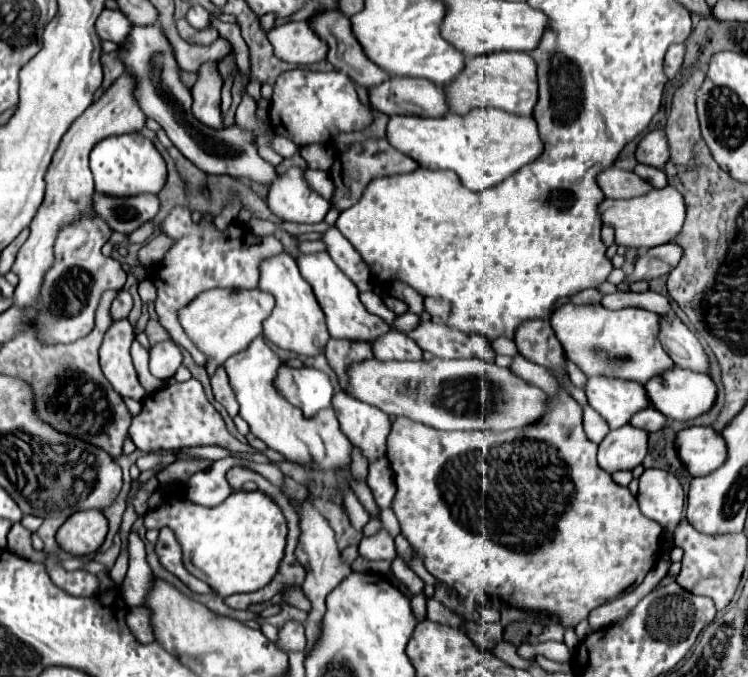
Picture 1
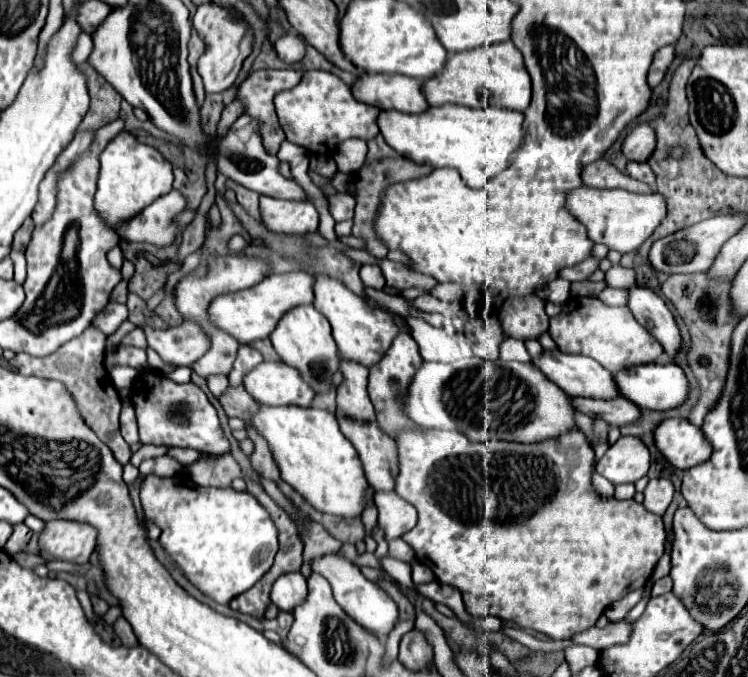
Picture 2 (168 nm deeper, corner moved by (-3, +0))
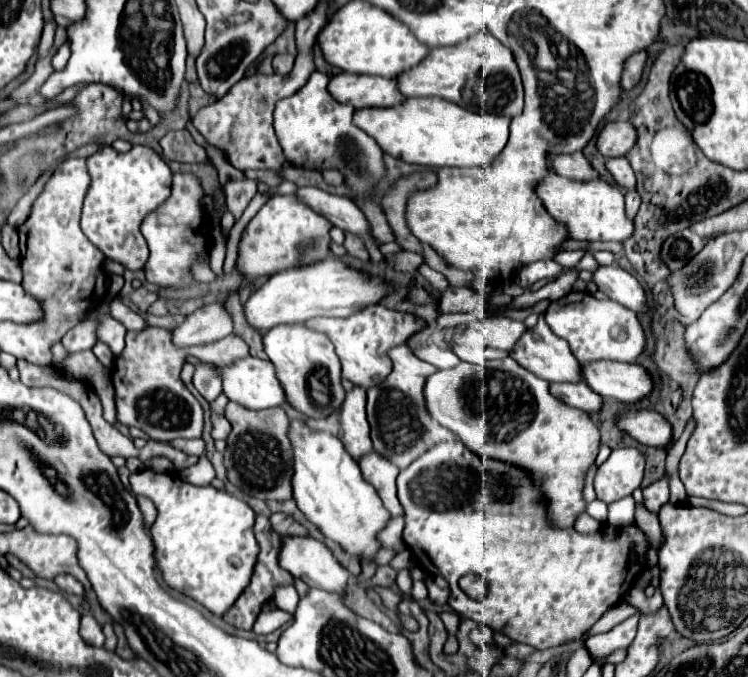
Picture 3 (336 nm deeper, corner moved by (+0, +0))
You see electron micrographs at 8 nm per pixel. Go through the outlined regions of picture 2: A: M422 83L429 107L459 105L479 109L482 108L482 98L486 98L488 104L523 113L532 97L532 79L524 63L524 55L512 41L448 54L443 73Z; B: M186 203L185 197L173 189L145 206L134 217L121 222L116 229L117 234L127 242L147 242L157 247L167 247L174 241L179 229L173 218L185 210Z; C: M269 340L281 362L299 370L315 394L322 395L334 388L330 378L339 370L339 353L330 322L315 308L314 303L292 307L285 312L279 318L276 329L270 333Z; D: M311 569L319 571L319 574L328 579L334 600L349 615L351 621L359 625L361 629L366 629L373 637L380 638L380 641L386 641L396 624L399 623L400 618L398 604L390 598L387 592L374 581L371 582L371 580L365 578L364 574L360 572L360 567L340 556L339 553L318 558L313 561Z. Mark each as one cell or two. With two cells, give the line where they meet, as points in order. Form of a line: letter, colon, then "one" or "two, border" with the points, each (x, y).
A: one
B: one
C: one
D: one

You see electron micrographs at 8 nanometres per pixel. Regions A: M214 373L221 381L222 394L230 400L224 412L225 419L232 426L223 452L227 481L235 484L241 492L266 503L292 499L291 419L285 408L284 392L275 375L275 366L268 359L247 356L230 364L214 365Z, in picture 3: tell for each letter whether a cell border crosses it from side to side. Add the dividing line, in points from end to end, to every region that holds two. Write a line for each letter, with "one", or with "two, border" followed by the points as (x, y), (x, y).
A: two, border (229, 401), (235, 401), (249, 409), (263, 409), (277, 405), (284, 406)

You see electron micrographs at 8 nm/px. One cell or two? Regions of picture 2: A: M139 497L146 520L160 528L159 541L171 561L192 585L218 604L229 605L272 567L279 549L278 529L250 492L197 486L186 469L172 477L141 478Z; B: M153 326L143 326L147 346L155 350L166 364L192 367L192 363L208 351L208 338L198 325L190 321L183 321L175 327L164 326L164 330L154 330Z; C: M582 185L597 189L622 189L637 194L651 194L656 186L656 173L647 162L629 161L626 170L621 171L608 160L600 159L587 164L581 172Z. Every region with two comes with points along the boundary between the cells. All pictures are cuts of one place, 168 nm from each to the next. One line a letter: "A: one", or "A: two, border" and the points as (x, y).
A: one
B: one
C: two, border (624, 172), (644, 181), (653, 189)

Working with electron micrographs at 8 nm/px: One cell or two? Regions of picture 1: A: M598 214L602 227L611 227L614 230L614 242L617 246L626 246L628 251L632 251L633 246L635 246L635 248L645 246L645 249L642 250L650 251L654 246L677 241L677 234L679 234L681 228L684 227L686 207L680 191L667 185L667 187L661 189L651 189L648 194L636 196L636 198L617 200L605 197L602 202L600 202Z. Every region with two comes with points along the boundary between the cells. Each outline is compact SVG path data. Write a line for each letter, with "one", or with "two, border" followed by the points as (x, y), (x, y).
A: one

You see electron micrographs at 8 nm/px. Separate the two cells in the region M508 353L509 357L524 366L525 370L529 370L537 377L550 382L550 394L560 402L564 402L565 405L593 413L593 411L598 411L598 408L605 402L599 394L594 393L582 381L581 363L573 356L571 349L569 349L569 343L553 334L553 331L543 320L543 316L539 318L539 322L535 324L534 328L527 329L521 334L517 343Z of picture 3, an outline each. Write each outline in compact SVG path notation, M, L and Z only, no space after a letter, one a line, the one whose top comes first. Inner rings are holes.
M543 316L539 318L539 322L535 324L534 328L527 329L521 334L517 343L508 353L509 357L524 366L525 370L529 370L547 382L574 383L582 381L581 363L573 356L571 349L569 349L569 343L553 334L553 331L543 320Z
M583 381L549 383L549 392L557 400L564 402L565 405L584 410L587 413L598 411L598 408L605 402L599 394L594 393Z

